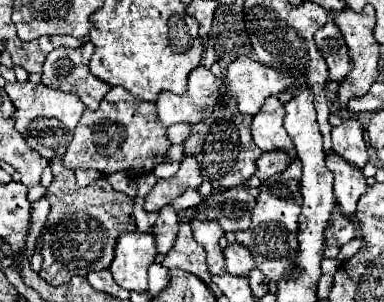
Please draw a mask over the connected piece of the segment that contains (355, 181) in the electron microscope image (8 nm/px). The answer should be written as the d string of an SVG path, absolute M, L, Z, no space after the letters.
M335 151L325 155L327 167L333 171L335 175L335 199L341 207L343 215L353 217L355 207L357 207L357 199L365 193L367 183L365 183L365 175L359 167L347 163L343 157L335 155Z

